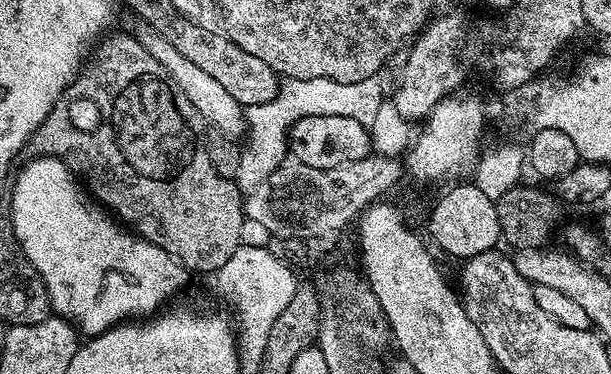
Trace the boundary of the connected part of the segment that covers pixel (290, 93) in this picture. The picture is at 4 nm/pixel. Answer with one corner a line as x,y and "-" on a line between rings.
375,77
366,81
345,83
327,79
286,79
279,86
276,97
272,97
272,101
245,108
248,138
245,140
240,157
237,182
242,185
245,183
255,185
266,181
284,159
284,144
287,142
291,127
304,117
335,115
355,118
356,121
365,125
376,121
376,112
380,110
380,105
384,102
380,80
381,78

